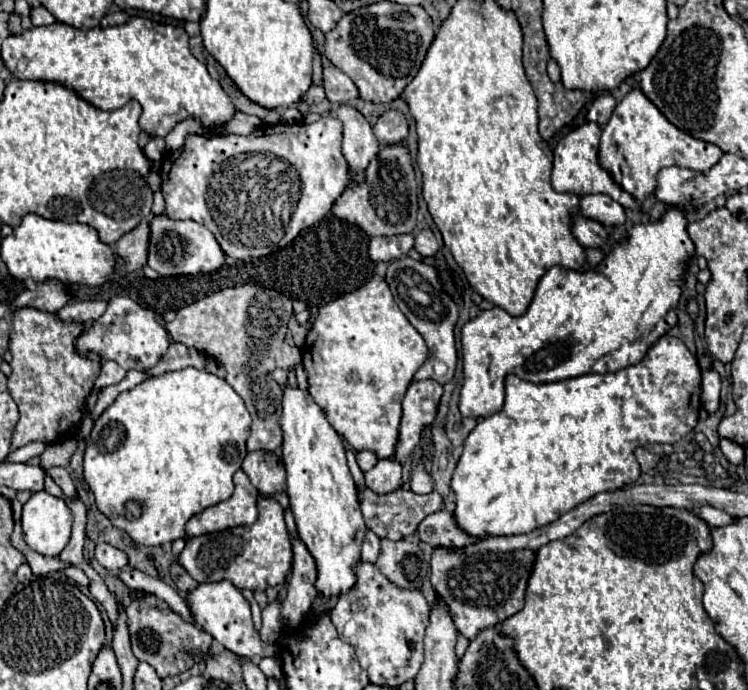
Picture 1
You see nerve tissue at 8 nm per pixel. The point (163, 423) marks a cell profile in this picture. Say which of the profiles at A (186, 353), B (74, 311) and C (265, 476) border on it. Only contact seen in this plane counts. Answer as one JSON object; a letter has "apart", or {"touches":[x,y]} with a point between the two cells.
{"A":{"touches":[177,370]},"B":"apart","C":{"touches":[243,460]}}

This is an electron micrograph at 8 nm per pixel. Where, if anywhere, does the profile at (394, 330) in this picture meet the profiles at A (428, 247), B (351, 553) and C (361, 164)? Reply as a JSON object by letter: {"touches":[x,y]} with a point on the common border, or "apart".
{"A":"apart","B":{"touches":[327,417]},"C":"apart"}

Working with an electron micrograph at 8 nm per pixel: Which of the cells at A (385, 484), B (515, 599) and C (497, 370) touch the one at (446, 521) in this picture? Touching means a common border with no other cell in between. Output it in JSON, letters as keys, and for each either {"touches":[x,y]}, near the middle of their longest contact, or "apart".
{"A":"apart","B":{"touches":[446,547]},"C":"apart"}

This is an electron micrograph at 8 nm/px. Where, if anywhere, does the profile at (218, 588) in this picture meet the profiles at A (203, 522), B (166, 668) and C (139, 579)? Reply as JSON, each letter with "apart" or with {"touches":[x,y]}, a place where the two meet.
{"A":"apart","B":{"touches":[202,629]},"C":{"touches":[189,610]}}

